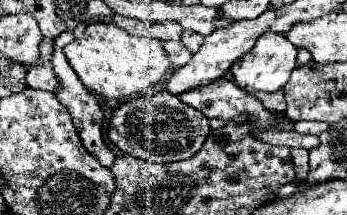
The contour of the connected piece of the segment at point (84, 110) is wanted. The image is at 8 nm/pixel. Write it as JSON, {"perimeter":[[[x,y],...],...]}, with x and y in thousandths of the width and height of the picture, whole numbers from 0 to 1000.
{"perimeter":[[[184,144],[184,153],[173,153],[173,172],[161,172],[161,191],[156,191],[150,312],[156,312],[156,349],[161,349],[167,377],[173,377],[173,405],[167,405],[167,423],[161,423],[161,451],[167,451],[167,470],[202,516],[202,535],[207,535],[207,553],[213,553],[213,591],[219,591],[219,609],[225,609],[242,684],[254,693],[254,712],[271,721],[300,777],[317,777],[317,767],[329,758],[329,712],[305,684],[305,665],[300,665],[300,647],[294,647],[294,507],[288,507],[277,451],[271,451],[265,433],[254,433],[254,414],[242,414],[236,377],[219,358],[213,321],[196,302],[190,265],[184,265],[184,247],[179,247],[179,219],[196,209],[196,200],[207,200],[207,181],[213,181],[213,144]]]}

